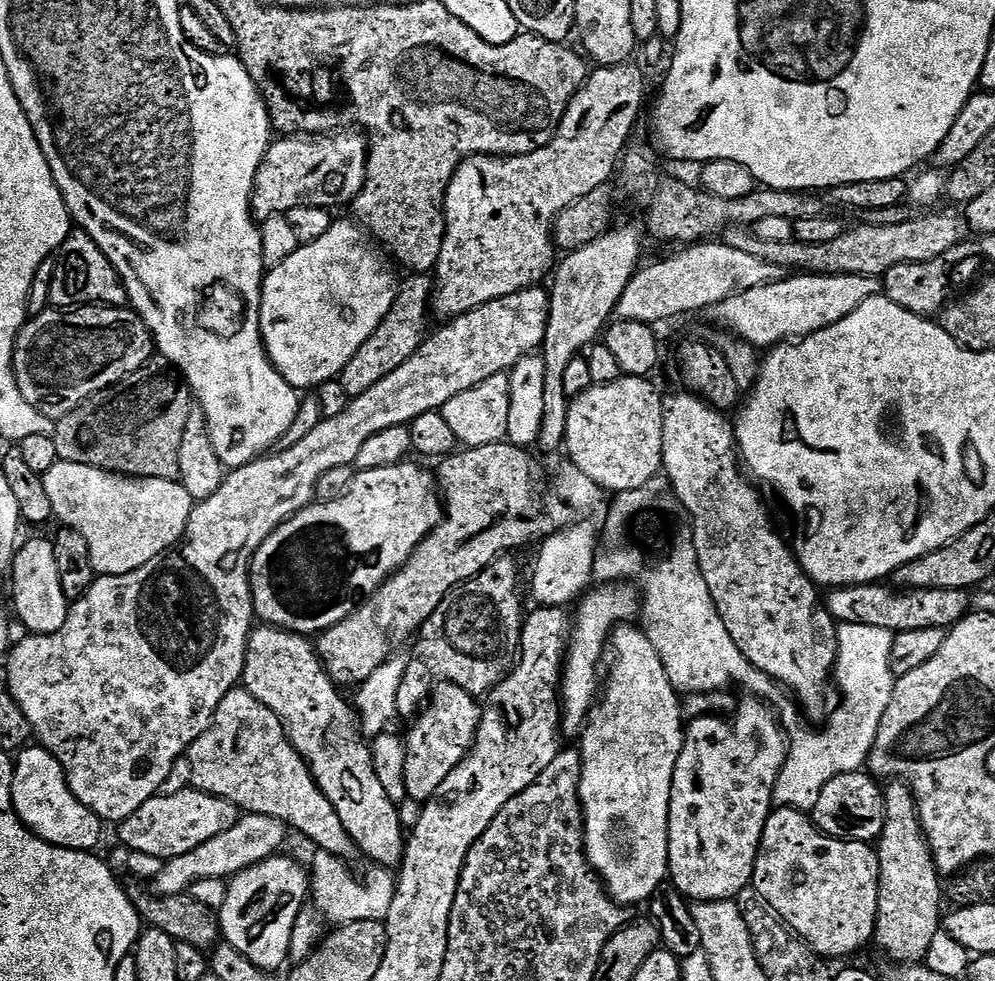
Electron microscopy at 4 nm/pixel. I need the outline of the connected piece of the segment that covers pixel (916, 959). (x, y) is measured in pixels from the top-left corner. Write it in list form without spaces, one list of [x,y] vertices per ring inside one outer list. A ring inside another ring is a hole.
[[[892,782],[884,788],[884,825],[875,849],[880,885],[874,944],[889,956],[889,961],[919,964],[927,957],[934,934],[942,928],[942,877],[924,839],[914,794],[903,782]]]

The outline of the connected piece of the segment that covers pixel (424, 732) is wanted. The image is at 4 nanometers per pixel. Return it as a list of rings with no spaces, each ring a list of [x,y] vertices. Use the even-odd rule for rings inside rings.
[[[437,683],[423,708],[419,709],[412,729],[406,733],[405,790],[407,799],[431,801],[442,782],[462,762],[476,742],[476,727],[480,725],[481,705],[457,684]]]

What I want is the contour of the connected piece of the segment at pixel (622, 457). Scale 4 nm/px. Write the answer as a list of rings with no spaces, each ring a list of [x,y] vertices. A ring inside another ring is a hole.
[[[621,375],[619,380],[609,384],[593,384],[582,394],[571,397],[563,442],[563,447],[568,448],[567,459],[608,494],[638,490],[638,486],[646,486],[650,478],[661,475],[664,463],[662,454],[664,400],[652,382],[643,376]]]

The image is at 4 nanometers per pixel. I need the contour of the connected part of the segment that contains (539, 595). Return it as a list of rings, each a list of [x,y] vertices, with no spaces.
[[[591,519],[576,522],[541,541],[532,574],[532,596],[535,605],[546,608],[563,607],[570,601],[573,603],[589,589],[593,583],[592,576],[594,577],[596,572],[595,558],[598,554],[598,534],[594,524]]]

